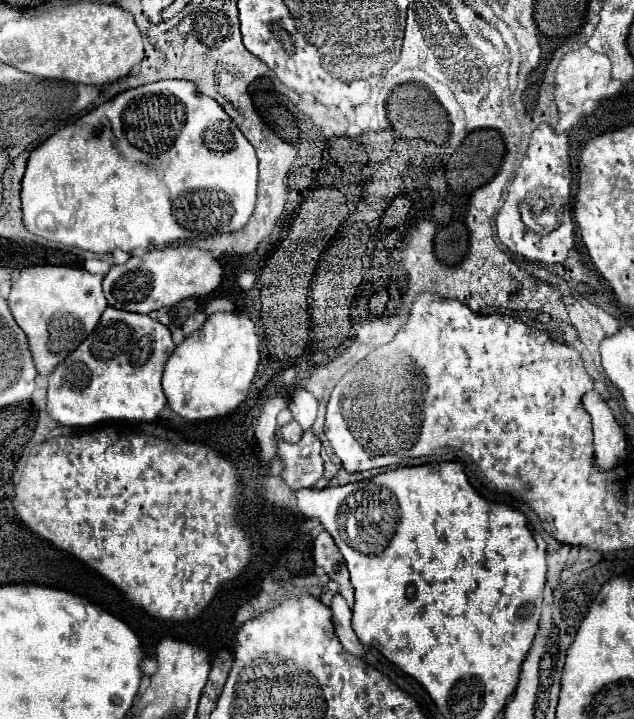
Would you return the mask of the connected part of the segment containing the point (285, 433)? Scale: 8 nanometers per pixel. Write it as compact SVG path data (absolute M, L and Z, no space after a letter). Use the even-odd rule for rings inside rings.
M289 422L279 430L279 436L283 436L287 442L299 442L299 438L303 436L303 428L297 422Z

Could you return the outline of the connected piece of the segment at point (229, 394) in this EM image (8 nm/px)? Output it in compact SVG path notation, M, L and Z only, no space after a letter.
M235 312L211 314L201 330L185 338L165 364L163 390L169 408L187 422L219 418L233 412L247 398L257 372L257 346L253 322Z

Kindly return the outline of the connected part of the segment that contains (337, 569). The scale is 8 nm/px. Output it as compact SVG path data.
M321 530L321 534L315 538L315 564L327 572L327 576L337 582L339 586L349 586L349 572L345 566L345 560L333 542L331 534L327 530Z

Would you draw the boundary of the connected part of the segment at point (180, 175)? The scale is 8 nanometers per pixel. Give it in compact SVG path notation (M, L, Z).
M161 80L161 82L147 84L147 86L131 88L131 90L117 94L115 98L99 104L97 108L93 108L79 120L63 126L53 136L49 136L43 144L39 144L27 160L27 168L25 168L25 174L21 180L23 226L31 234L37 234L51 242L61 242L67 246L97 252L97 254L109 254L117 248L131 254L131 252L141 252L141 250L151 250L151 248L165 248L169 244L179 244L179 242L193 240L193 238L209 238L209 236L215 236L221 232L241 230L247 224L249 216L253 214L255 200L257 200L255 148L245 140L245 136L241 134L237 124L229 118L229 114L213 98L201 94L193 82L185 82L185 80Z

